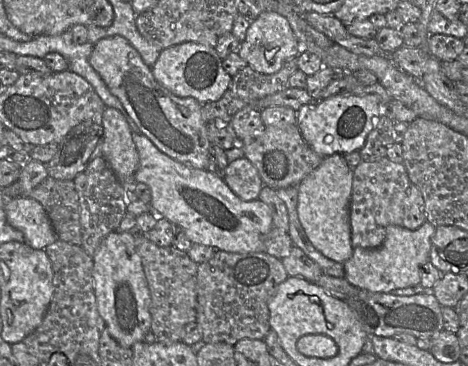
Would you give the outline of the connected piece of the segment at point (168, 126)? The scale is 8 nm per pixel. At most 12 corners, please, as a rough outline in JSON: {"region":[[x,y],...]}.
{"region":[[122,36],[89,63],[140,133],[207,170],[203,105],[175,96]]}

